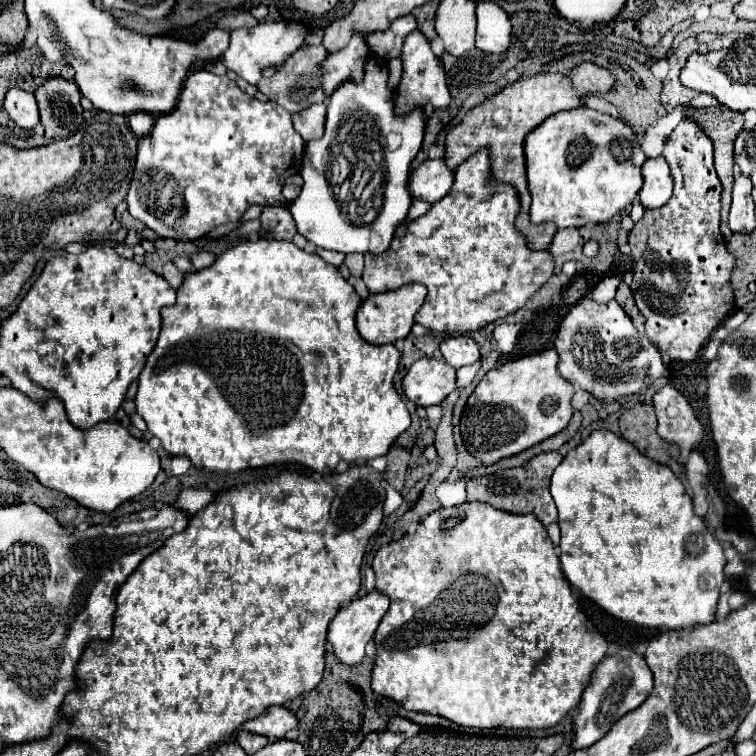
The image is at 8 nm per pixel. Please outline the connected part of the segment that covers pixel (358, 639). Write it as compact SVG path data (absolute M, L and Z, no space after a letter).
M370 592L362 598L356 598L352 600L348 606L344 606L330 622L330 628L328 628L328 644L332 644L332 650L334 650L334 656L344 664L344 666L356 666L364 660L364 646L366 642L374 636L378 624L380 624L380 618L386 614L388 610L388 596L386 594L380 594L380 592Z

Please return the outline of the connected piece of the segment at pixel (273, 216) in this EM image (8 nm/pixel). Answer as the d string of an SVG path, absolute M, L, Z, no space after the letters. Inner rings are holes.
M266 206L260 216L264 232L276 240L292 240L296 234L296 222L286 206Z

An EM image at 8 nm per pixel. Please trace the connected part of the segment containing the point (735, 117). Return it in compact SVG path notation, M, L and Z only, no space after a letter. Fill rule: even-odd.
M710 106L710 108L688 108L686 112L688 120L694 120L714 142L714 154L716 154L716 172L718 178L722 182L722 222L720 222L720 230L722 236L728 240L732 236L730 228L728 228L728 210L730 210L730 196L732 196L732 184L734 184L734 140L740 134L742 126L744 126L744 114L740 112L732 112L724 106Z

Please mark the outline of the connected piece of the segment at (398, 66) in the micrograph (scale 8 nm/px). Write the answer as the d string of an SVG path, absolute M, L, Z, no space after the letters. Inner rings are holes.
M392 58L387 63L389 70L388 86L395 89L402 75L402 61L398 58Z

